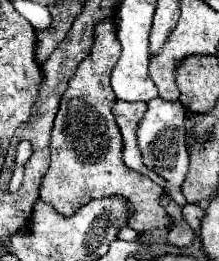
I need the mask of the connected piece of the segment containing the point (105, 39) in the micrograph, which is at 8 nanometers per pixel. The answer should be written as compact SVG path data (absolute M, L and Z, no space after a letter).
M114 21L96 25L96 37L92 53L78 65L70 87L62 95L58 115L54 119L52 141L50 141L50 169L42 179L40 199L50 203L58 213L70 217L82 205L100 197L122 197L130 203L132 215L128 225L138 231L150 231L156 227L170 227L172 219L160 205L164 193L152 179L128 169L122 161L122 135L112 115L112 87L110 73L120 57L120 43L116 39Z

